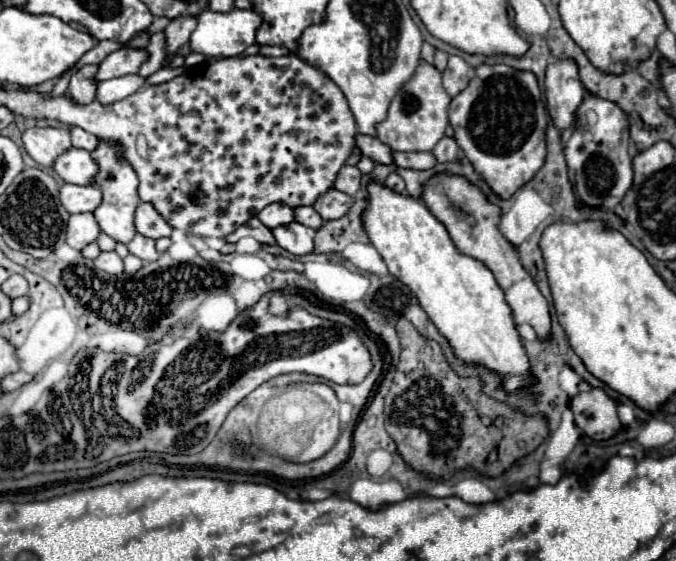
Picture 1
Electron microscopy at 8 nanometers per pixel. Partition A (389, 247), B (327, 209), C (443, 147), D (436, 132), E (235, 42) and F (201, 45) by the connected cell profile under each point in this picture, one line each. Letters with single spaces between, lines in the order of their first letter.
A
B
C
D
E F

